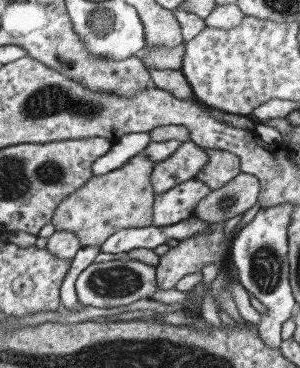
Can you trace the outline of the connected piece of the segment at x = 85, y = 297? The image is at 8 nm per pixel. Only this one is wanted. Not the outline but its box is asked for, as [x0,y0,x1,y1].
[74,259,196,312]

